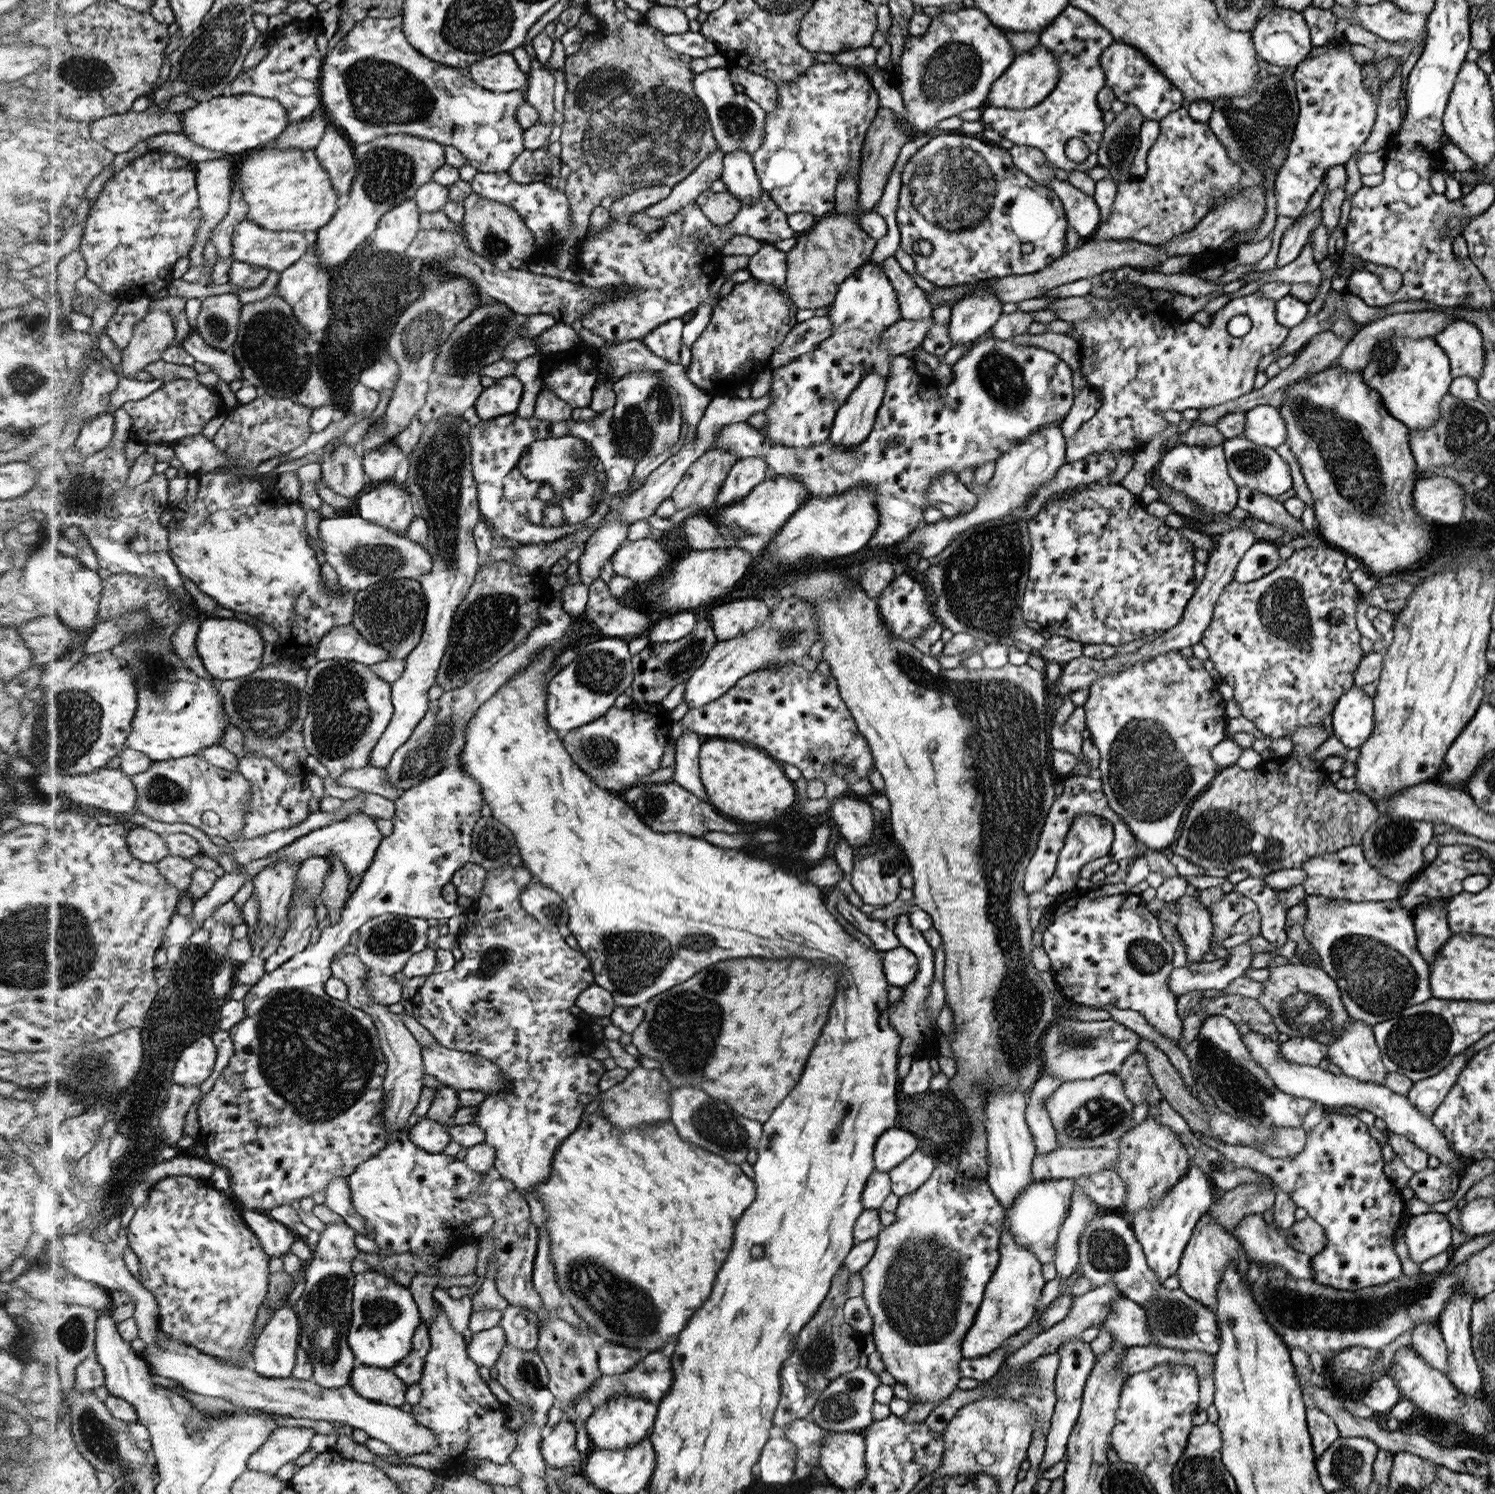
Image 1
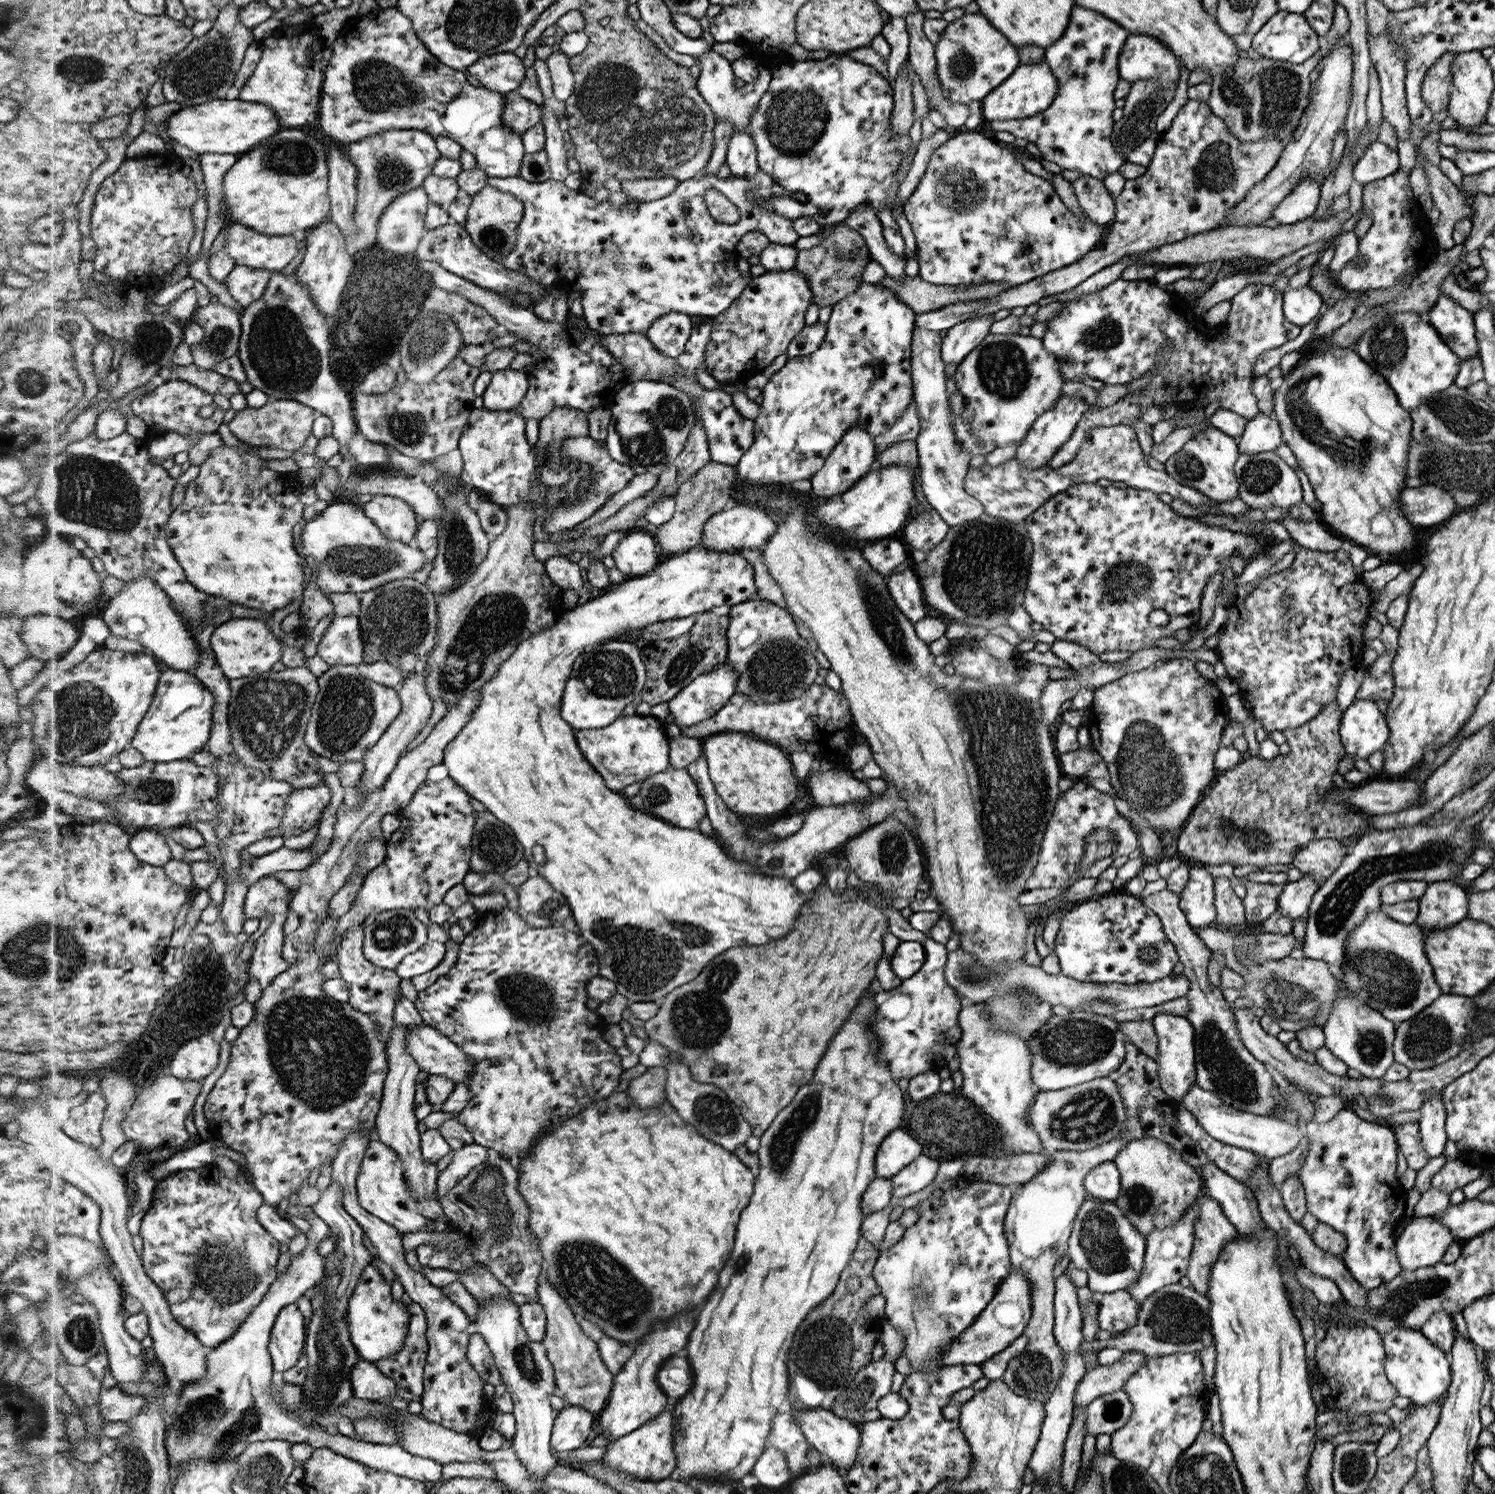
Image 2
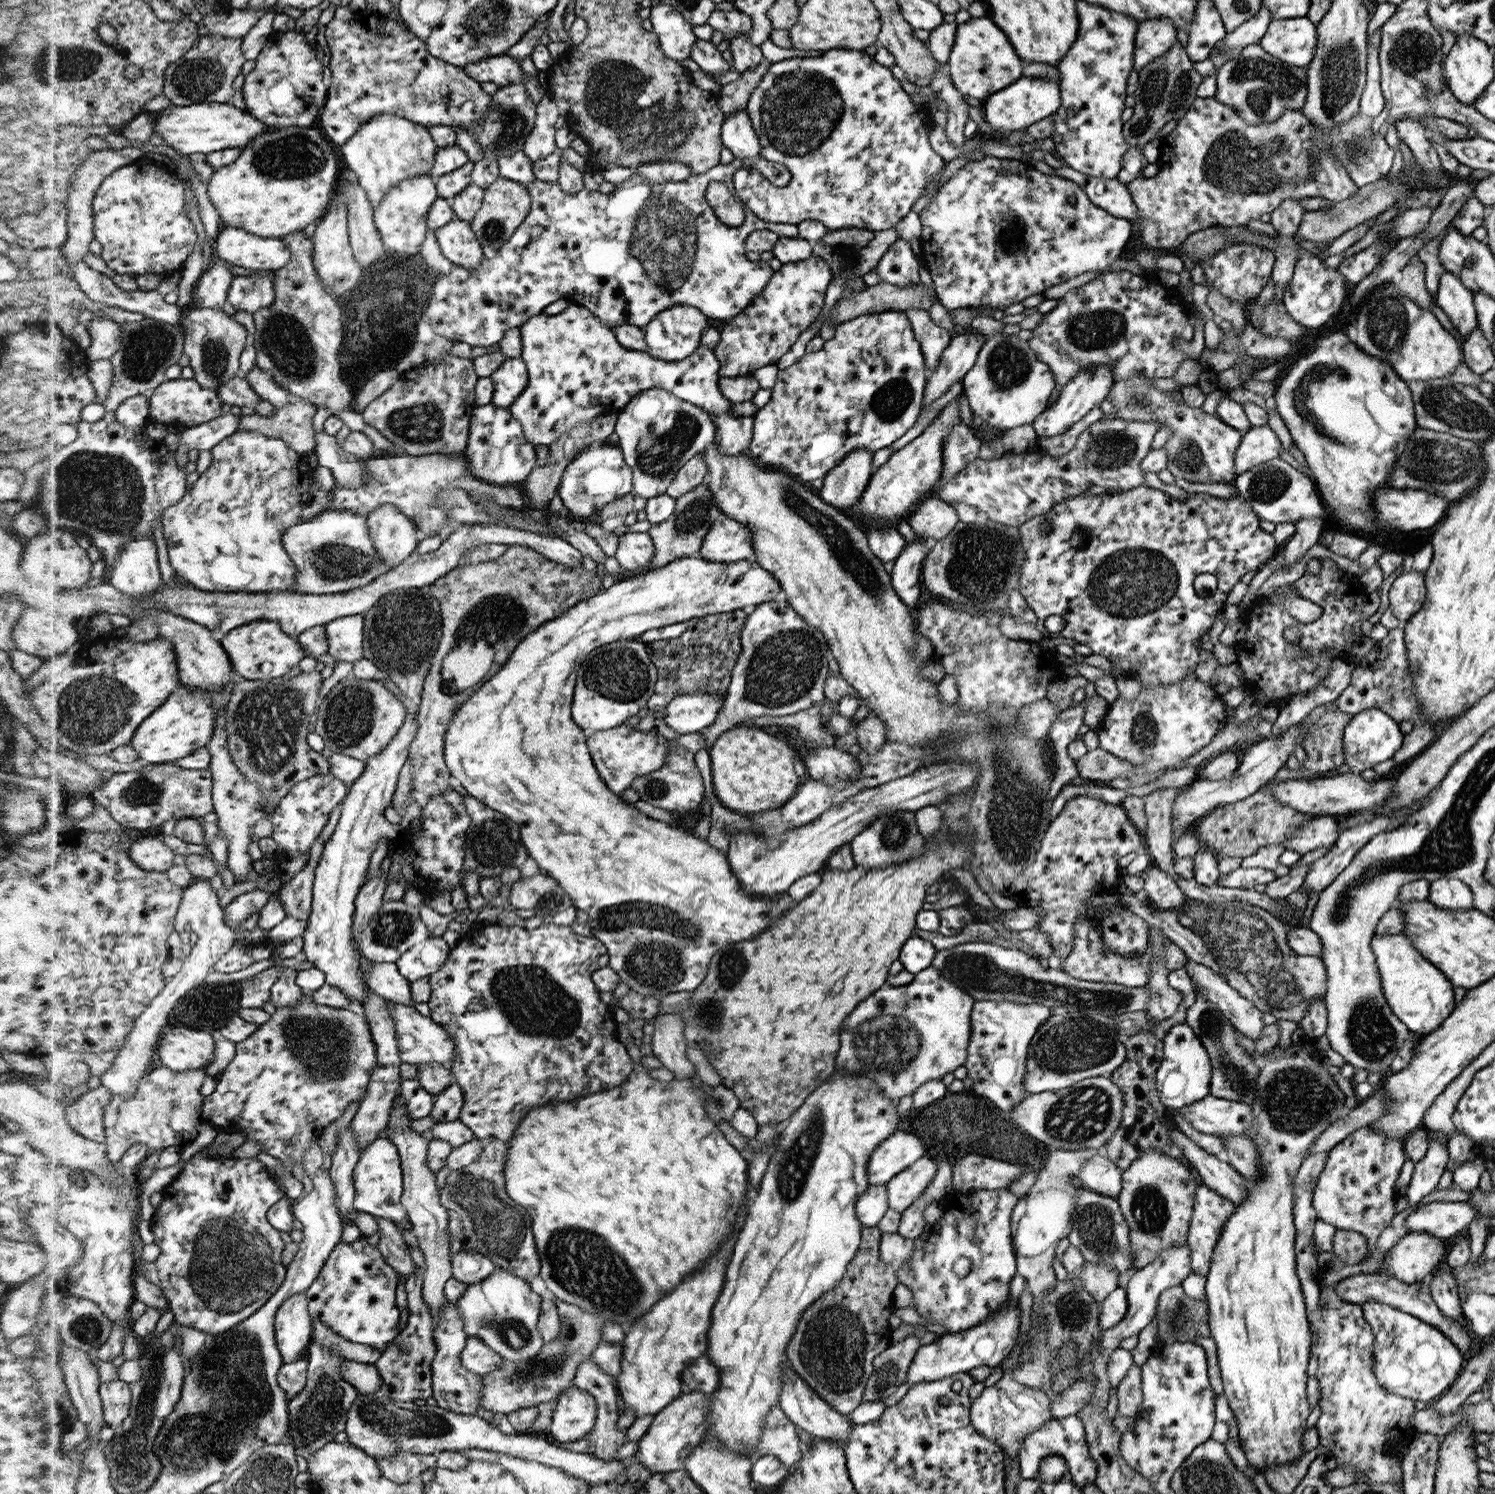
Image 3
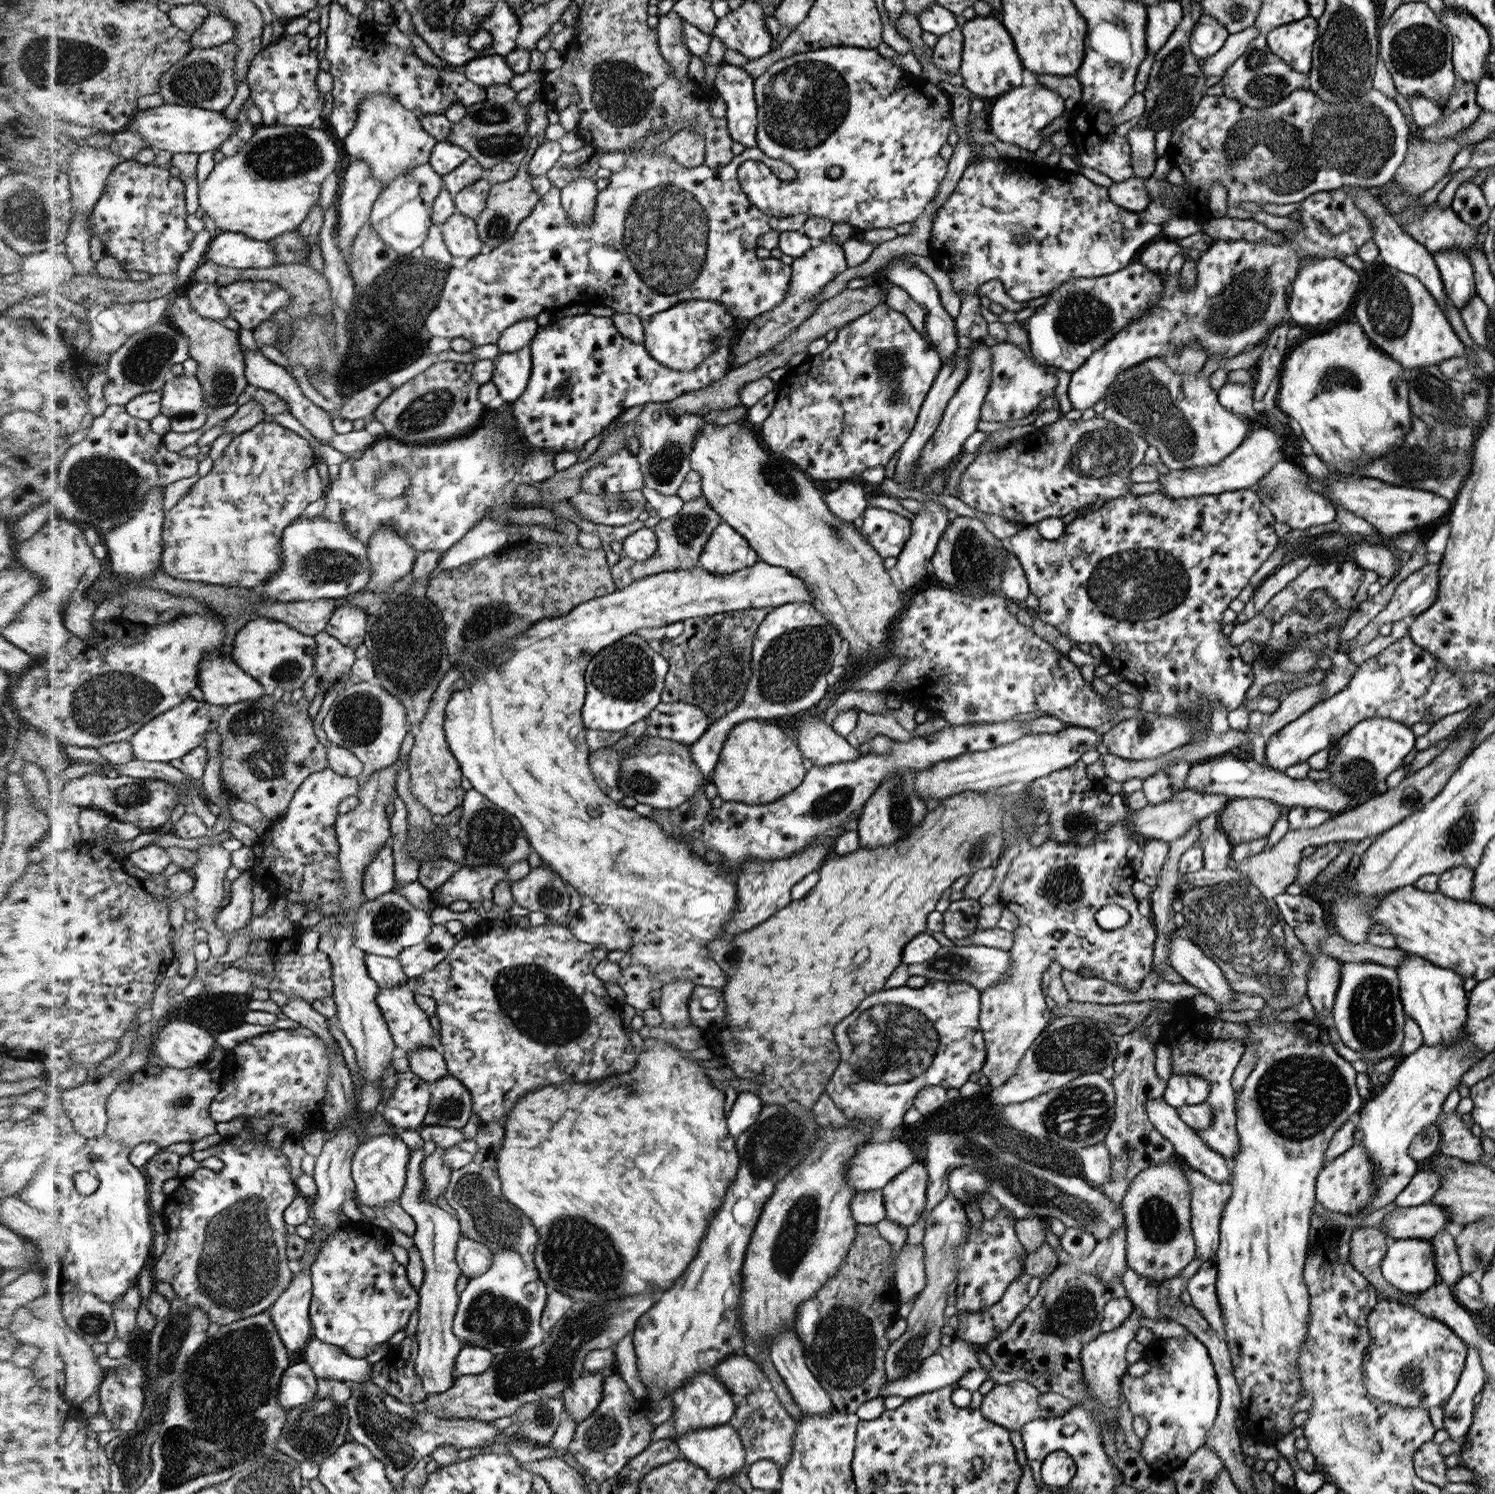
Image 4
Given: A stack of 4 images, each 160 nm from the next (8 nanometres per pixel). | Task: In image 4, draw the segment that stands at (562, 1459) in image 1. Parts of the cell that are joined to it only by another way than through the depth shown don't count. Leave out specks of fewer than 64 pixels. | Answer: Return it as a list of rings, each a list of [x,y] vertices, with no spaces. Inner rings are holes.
[[[608,1372],[584,1373],[560,1395],[568,1415],[582,1423],[602,1404],[603,1380]]]

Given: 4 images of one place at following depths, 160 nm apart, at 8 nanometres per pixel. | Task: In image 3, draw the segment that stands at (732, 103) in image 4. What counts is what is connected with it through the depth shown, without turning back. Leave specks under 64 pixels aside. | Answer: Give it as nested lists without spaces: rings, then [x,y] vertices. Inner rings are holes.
[[[746,109],[736,111],[730,119],[724,121],[722,139],[723,146],[728,148],[735,158],[755,158],[762,154],[759,135]]]

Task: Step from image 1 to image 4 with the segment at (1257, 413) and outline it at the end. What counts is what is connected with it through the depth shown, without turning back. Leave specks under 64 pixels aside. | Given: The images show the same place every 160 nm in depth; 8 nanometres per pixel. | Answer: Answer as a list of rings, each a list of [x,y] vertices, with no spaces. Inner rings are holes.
[[[1258,428],[1256,432],[1250,432],[1248,438],[1241,441],[1240,446],[1216,466],[1171,470],[1169,474],[1159,475],[1157,481],[1163,488],[1159,493],[1168,498],[1192,498],[1251,489],[1285,458],[1279,442],[1280,439],[1270,428]]]

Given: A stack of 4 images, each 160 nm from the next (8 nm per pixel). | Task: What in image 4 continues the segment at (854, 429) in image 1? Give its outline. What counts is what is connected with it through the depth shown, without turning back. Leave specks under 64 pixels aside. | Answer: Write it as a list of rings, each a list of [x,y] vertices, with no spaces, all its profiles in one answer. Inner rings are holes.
[[[840,480],[838,489],[831,491],[827,496],[828,508],[831,508],[836,517],[840,517],[840,520],[844,520],[850,526],[859,525],[869,505],[864,487],[858,480]]]

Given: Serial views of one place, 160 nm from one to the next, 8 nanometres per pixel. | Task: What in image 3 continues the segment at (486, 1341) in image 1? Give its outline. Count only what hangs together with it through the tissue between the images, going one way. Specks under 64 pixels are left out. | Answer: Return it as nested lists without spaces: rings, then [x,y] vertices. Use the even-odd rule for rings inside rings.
[[[470,1337],[463,1351],[462,1361],[469,1371],[483,1376],[500,1368],[503,1358],[479,1338]]]

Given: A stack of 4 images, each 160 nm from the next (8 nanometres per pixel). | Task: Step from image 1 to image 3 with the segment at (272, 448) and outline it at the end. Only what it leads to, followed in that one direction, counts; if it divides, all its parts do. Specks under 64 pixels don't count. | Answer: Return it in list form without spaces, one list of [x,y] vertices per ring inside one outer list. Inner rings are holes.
[[[298,400],[277,408],[275,415],[262,416],[256,412],[241,418],[241,430],[263,432],[272,438],[287,440],[290,448],[300,455],[312,454],[315,450],[315,430],[312,418],[317,406]]]

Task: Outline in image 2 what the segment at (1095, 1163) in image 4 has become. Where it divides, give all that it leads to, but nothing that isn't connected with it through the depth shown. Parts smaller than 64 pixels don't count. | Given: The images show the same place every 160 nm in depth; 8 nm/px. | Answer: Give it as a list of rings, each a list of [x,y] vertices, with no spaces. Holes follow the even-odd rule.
[[[1114,1161],[1104,1162],[1085,1176],[1083,1185],[1092,1198],[1117,1202],[1123,1188],[1122,1174]]]

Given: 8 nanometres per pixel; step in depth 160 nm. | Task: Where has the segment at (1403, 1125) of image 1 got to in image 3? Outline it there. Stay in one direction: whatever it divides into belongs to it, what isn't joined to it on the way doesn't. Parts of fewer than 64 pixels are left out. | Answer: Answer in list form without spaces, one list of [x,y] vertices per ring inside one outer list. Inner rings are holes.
[[[1188,956],[1184,969],[1190,976],[1194,989],[1204,994],[1204,998],[1212,1002],[1238,1032],[1253,1041],[1260,1037],[1265,1026],[1262,1012],[1230,987],[1226,978],[1216,975],[1212,969],[1202,964],[1190,961]]]

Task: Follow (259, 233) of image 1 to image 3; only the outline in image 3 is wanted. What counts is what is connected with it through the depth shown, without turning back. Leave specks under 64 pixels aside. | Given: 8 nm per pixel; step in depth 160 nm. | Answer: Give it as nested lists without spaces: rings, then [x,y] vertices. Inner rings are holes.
[[[222,227],[214,241],[216,257],[233,262],[235,266],[250,268],[252,270],[280,270],[291,263],[294,254],[285,239],[268,238],[248,232],[243,228]]]

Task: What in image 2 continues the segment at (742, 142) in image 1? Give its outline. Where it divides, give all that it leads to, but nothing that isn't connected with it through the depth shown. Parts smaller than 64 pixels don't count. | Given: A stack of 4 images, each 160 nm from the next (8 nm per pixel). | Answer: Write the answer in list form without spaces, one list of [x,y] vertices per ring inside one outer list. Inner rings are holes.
[[[712,49],[696,60],[701,66],[699,80],[699,92],[703,93],[704,101],[708,102],[712,110],[715,112],[715,117],[722,122],[731,122],[735,132],[747,132],[750,119],[756,111],[756,105],[763,94],[768,90],[771,81],[772,69],[767,66],[759,65],[758,77],[754,82],[748,82],[743,87],[736,88],[734,86],[735,74],[731,62],[726,58],[718,55]]]

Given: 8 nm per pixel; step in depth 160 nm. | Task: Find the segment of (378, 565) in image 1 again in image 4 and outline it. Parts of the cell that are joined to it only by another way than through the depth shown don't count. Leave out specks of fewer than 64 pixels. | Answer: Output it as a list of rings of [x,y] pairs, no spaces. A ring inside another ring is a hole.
[[[321,516],[302,518],[287,529],[283,540],[283,570],[266,588],[259,588],[260,594],[284,602],[332,600],[347,598],[367,587],[373,573],[370,551],[344,524],[329,522]]]

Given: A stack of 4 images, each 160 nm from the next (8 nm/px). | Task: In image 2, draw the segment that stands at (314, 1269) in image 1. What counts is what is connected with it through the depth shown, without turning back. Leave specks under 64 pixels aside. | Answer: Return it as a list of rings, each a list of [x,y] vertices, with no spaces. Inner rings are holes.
[[[330,1183],[320,1200],[312,1204],[313,1212],[331,1229],[330,1238],[336,1238],[333,1254],[343,1260],[339,1273],[328,1275],[311,1296],[312,1317],[306,1330],[305,1356],[308,1359],[308,1370],[303,1382],[304,1396],[302,1402],[296,1402],[296,1416],[306,1426],[320,1426],[326,1429],[333,1425],[340,1435],[350,1439],[358,1439],[352,1421],[340,1415],[340,1406],[353,1397],[351,1372],[360,1356],[352,1344],[347,1323],[347,1306],[355,1286],[362,1276],[362,1271],[370,1265],[374,1256],[364,1245],[364,1229],[344,1210],[343,1190],[337,1183]]]

